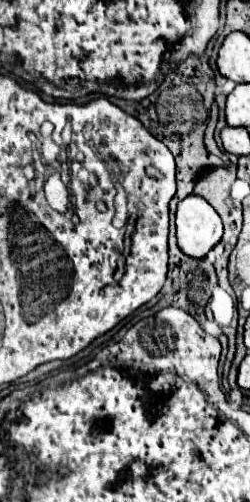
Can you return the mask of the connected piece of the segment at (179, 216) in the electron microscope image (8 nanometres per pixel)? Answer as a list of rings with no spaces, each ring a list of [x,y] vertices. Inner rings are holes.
[[[190,194],[176,210],[176,238],[184,254],[202,258],[220,242],[222,220],[202,196]]]

